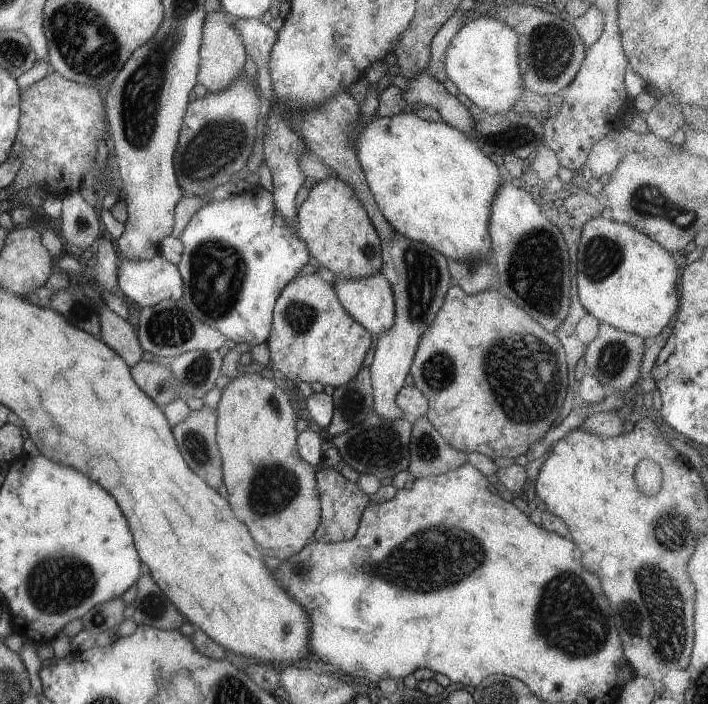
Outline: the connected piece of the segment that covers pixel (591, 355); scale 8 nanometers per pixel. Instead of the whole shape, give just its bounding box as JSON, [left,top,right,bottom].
[585,323,643,394]

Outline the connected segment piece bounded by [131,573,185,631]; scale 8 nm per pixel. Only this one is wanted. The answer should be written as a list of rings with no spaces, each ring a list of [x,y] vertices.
[[[149,573],[138,577],[136,581],[137,592],[132,601],[131,617],[135,624],[170,631],[178,629],[185,622],[184,616],[165,598]]]

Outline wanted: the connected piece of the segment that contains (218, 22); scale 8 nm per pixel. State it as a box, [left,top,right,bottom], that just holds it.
[196,9,246,93]

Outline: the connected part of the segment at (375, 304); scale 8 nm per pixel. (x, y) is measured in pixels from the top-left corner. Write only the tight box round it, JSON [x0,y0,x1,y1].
[331,272,394,334]

